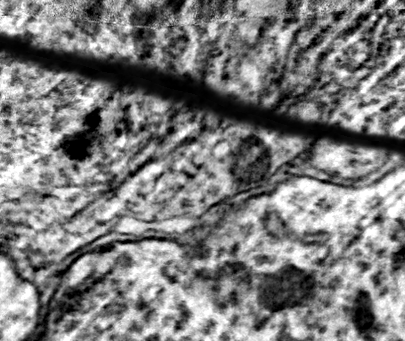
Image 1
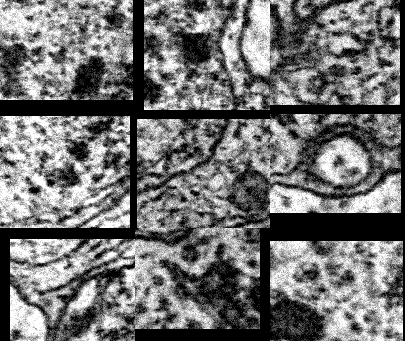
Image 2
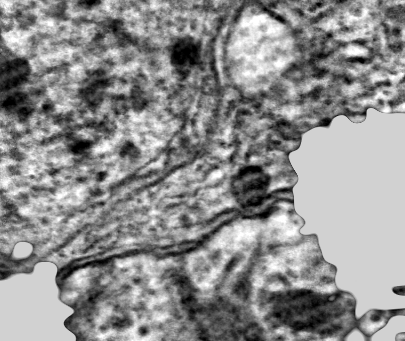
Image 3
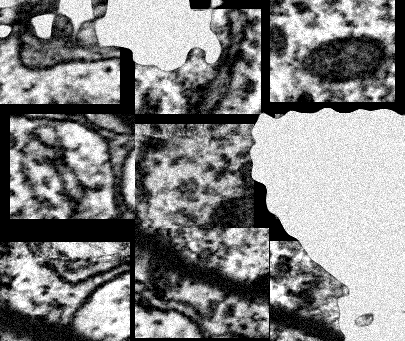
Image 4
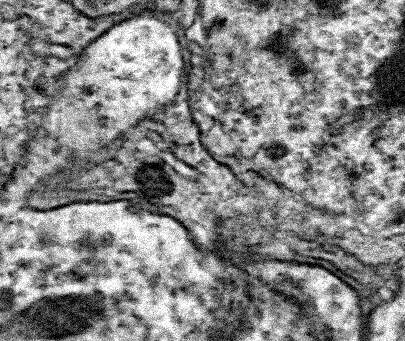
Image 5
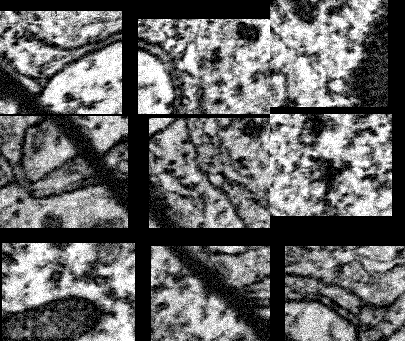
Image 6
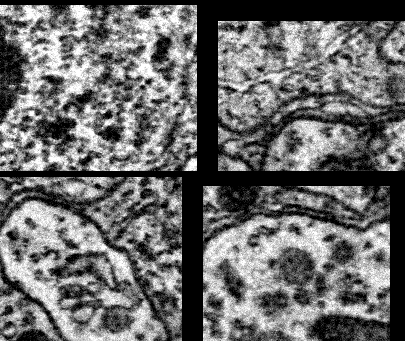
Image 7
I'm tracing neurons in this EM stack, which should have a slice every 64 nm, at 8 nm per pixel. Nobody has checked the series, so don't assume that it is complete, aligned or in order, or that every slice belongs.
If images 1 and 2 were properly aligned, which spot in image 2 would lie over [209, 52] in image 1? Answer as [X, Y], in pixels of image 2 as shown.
[225, 16]

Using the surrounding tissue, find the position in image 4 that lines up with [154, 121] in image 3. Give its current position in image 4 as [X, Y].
[235, 257]

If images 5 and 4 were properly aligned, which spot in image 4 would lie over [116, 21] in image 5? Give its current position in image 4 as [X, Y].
[99, 284]

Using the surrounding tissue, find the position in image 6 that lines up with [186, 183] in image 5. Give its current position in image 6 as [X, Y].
[181, 205]

